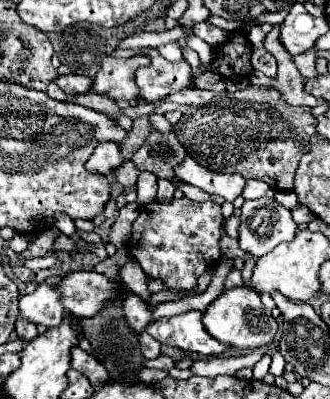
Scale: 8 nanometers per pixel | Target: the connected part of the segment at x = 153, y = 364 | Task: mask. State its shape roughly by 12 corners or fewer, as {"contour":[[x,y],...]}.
{"contour":[[159,355],[157,359],[143,361],[145,367],[169,371],[175,367],[171,357]]}

